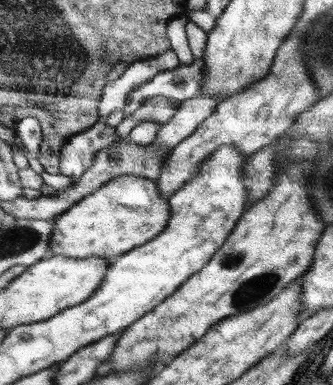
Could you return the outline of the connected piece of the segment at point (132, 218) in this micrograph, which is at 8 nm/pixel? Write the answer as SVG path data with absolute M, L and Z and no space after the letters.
M133 173L123 175L86 194L57 217L48 256L116 259L154 239L169 219L169 201L159 194L155 180Z

